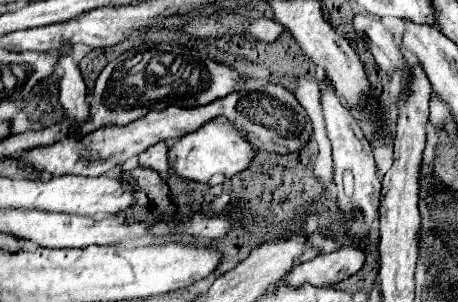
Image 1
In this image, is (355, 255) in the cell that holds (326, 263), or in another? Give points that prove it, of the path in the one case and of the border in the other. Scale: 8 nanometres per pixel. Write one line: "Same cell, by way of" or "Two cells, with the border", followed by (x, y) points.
Same cell, by way of (340, 258)

